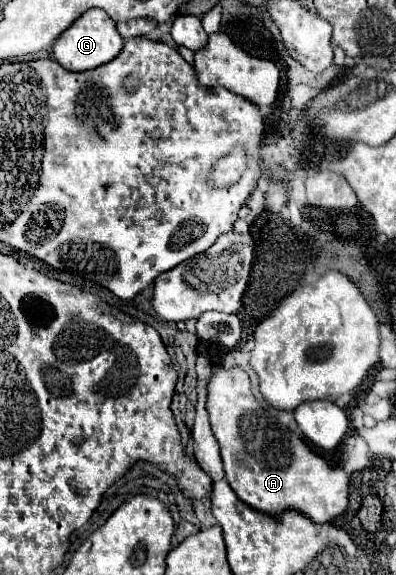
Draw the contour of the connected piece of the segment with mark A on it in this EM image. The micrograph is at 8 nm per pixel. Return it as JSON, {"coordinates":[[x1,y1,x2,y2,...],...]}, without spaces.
{"coordinates":[[215,369,207,391,207,411,221,445,225,475,243,503,271,517,297,511,319,525,331,523,345,513,351,475,340,466,331,467,293,431,279,429,277,419,255,401,249,375,243,369]]}

